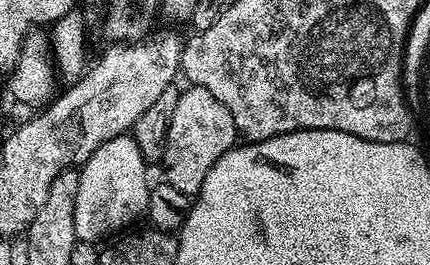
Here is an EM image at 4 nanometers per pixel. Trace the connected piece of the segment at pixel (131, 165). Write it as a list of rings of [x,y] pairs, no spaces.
[[[134,136],[114,137],[101,143],[101,147],[97,147],[97,151],[93,151],[93,155],[89,155],[87,162],[79,169],[77,199],[73,211],[76,238],[103,243],[112,235],[126,230],[130,221],[142,218],[147,211],[149,192],[147,169],[148,162],[144,161]]]

